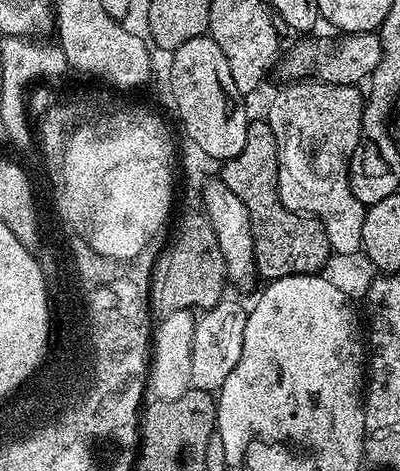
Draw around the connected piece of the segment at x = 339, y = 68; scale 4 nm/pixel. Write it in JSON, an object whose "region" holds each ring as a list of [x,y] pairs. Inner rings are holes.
{"region":[[[355,32],[343,35],[342,40],[335,44],[329,44],[326,40],[310,40],[314,38],[302,38],[298,45],[290,53],[283,55],[280,60],[280,68],[290,75],[291,81],[297,82],[303,78],[313,78],[324,84],[352,84],[361,85],[363,81],[373,74],[382,57],[382,37],[378,32]]]}

